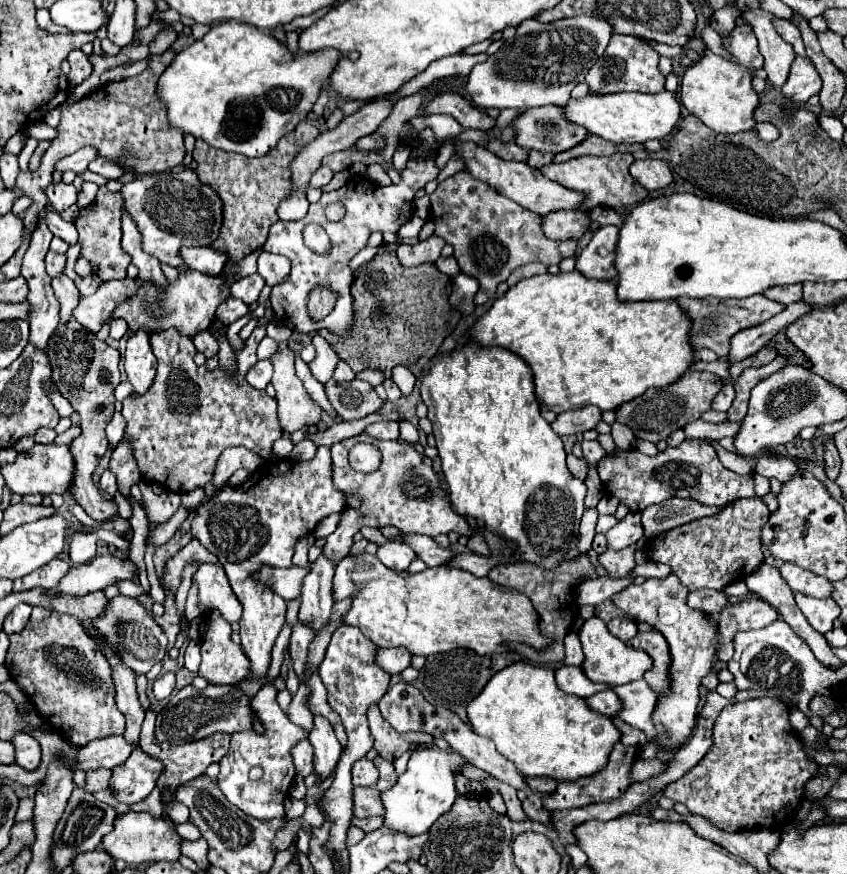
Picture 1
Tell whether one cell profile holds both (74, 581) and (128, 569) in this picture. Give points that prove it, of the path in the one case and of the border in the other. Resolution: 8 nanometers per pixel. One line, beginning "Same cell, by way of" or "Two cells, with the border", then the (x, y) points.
Same cell, by way of (101, 574)

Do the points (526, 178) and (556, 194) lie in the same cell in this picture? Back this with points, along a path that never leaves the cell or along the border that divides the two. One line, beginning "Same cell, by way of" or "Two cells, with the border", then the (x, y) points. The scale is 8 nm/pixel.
Same cell, by way of (541, 187)

